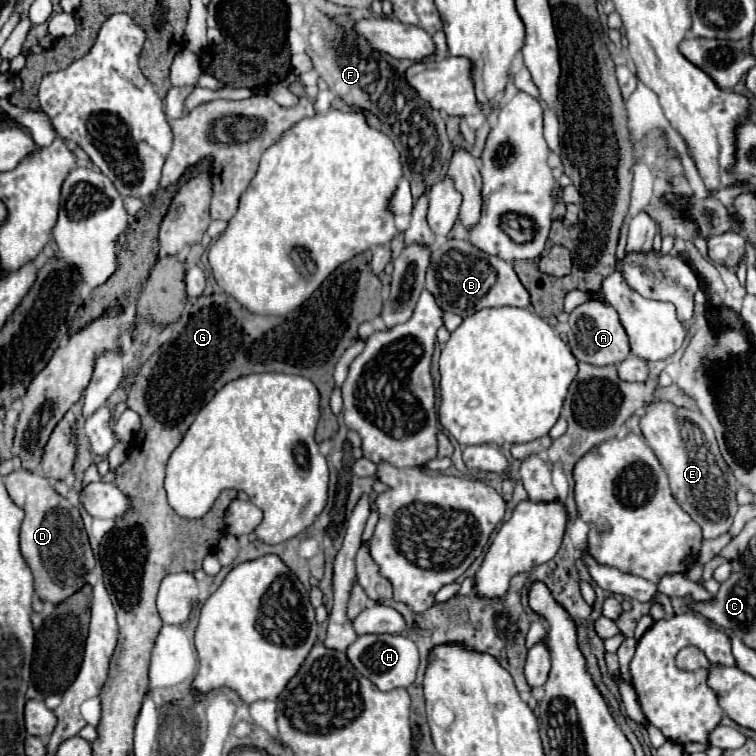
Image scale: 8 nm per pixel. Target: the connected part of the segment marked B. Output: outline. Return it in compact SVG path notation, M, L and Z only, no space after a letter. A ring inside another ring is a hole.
M442 239L432 249L430 267L426 273L426 287L436 297L438 305L444 311L458 313L462 317L474 315L480 309L486 307L502 307L502 305L514 305L514 307L528 307L530 295L520 283L514 267L494 255L488 255L474 247L470 241L462 239Z

